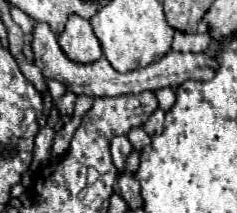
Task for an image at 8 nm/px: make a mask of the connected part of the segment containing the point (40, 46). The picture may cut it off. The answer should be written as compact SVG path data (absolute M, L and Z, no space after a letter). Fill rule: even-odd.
M37 23L33 29L33 55L35 55L35 65L43 71L45 79L57 79L61 81L67 91L75 93L75 95L89 95L89 97L117 97L117 95L129 95L129 93L141 93L141 91L157 91L163 87L179 87L181 83L193 79L193 81L209 81L215 71L219 69L219 63L215 59L215 55L207 55L207 53L167 53L161 59L153 61L147 67L139 67L127 73L119 73L111 67L111 63L101 57L93 63L75 63L71 61L59 47L57 35L51 33L47 23Z

